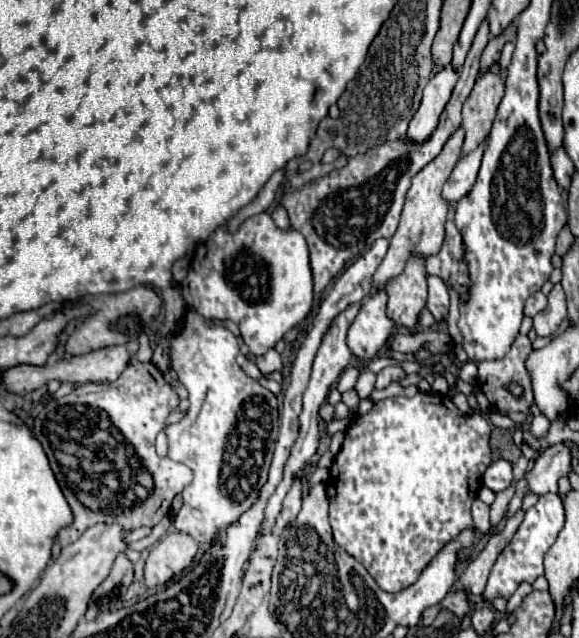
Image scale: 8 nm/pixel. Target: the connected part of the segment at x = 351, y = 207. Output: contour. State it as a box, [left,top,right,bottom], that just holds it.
[280,22,488,294]

